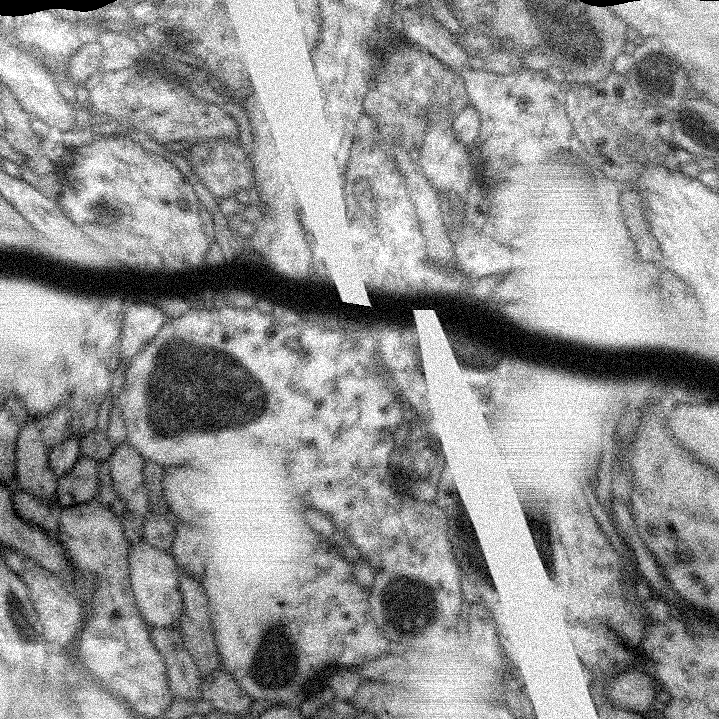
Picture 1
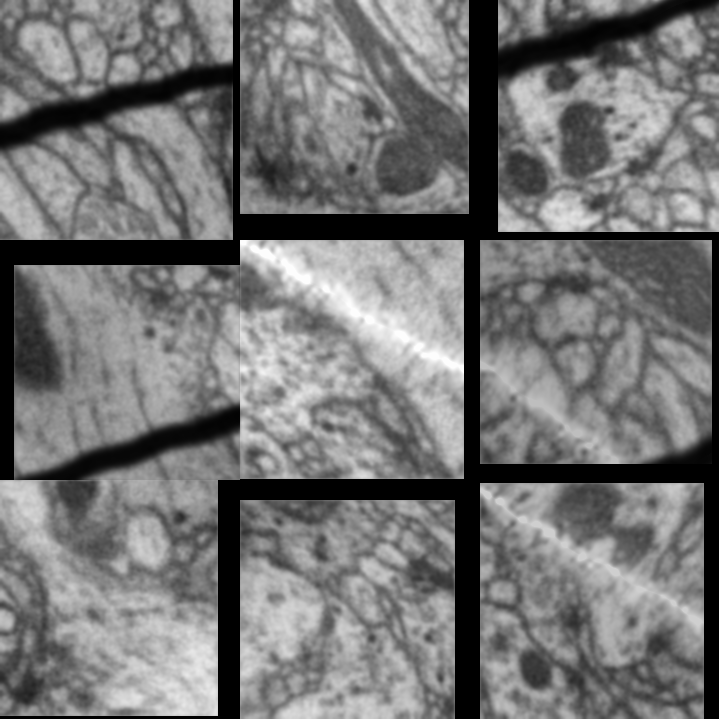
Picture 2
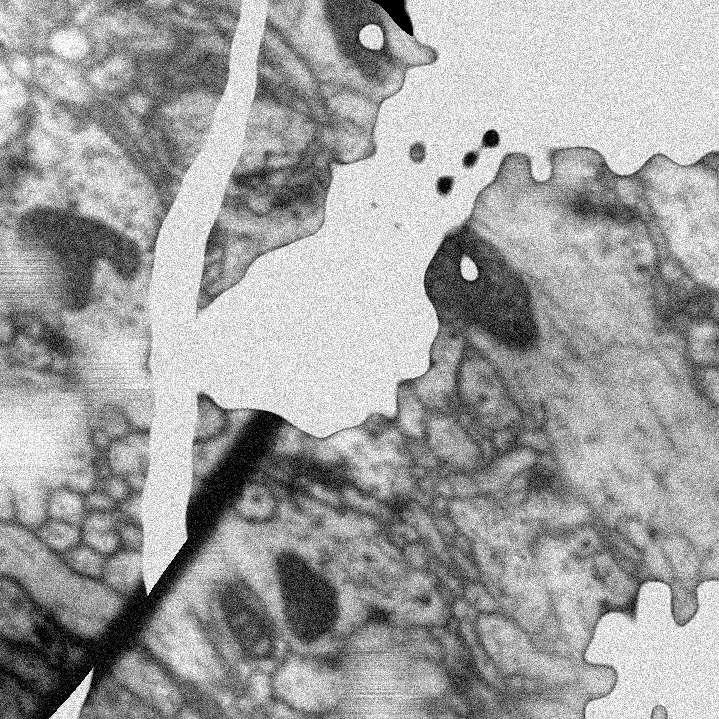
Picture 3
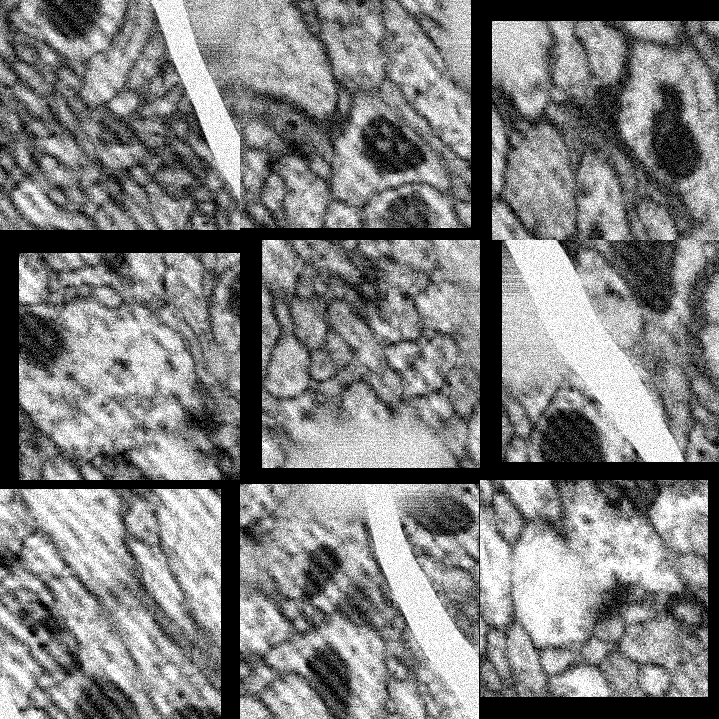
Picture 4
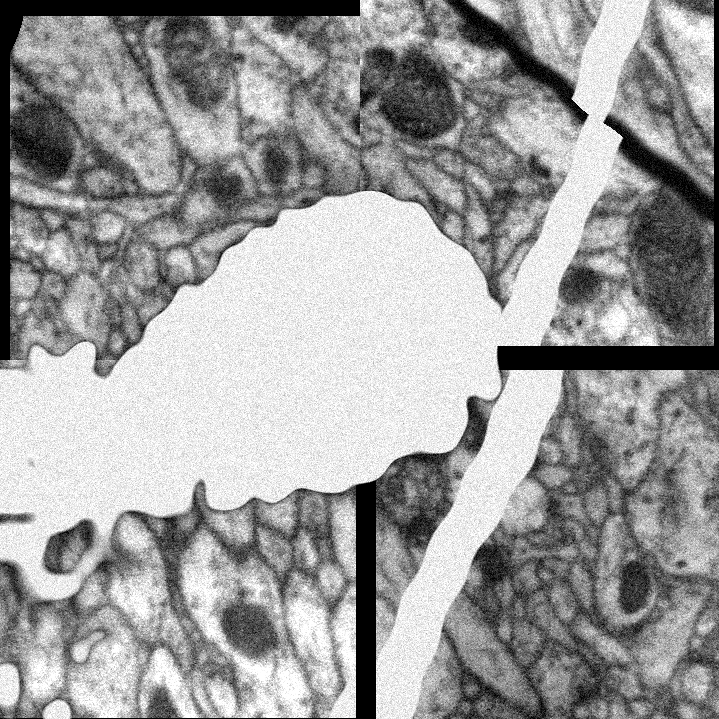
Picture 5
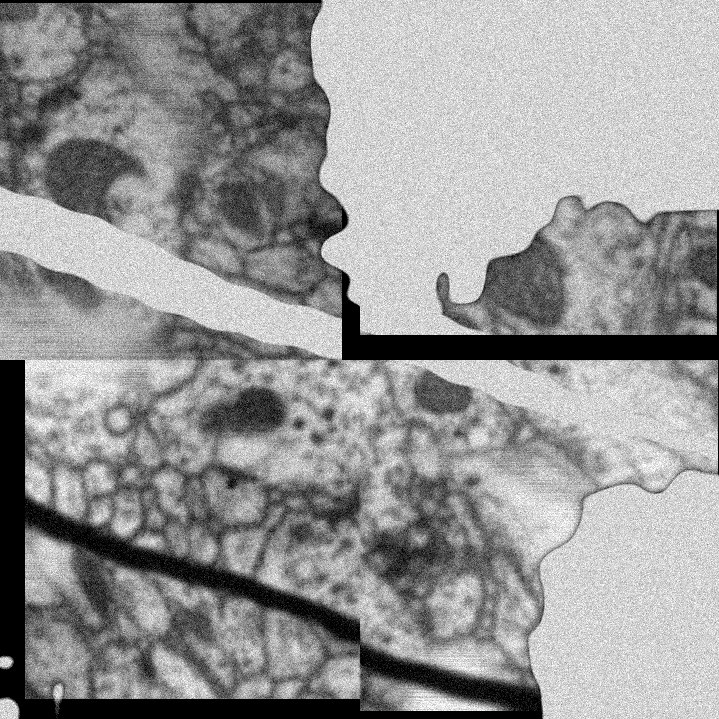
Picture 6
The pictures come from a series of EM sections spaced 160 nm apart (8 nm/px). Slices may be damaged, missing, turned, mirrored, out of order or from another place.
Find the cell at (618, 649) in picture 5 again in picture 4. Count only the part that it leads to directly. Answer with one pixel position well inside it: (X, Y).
(62, 145)

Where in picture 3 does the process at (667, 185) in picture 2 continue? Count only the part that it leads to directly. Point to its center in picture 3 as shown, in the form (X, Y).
(419, 641)

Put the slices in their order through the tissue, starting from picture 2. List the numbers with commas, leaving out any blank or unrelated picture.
2, 3, 6, 1, 4, 5

